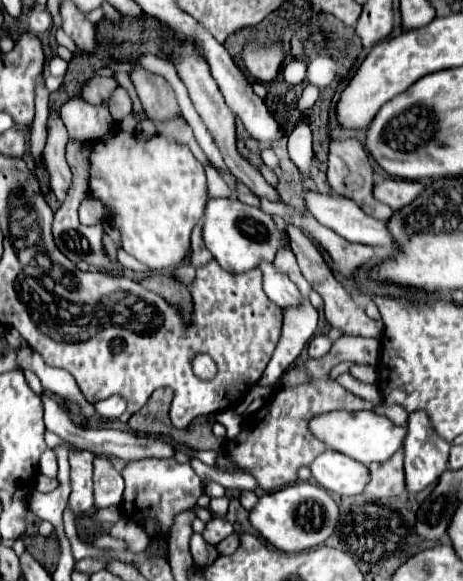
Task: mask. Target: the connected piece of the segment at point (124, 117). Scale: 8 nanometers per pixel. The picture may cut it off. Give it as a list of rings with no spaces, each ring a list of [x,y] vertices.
[[[117,86],[113,92],[111,92],[111,96],[109,96],[109,100],[107,100],[107,108],[109,108],[109,112],[113,114],[113,118],[117,120],[117,124],[119,124],[119,128],[123,128],[123,130],[129,130],[129,132],[135,132],[135,118],[133,118],[133,114],[131,114],[131,110],[133,110],[133,102],[131,102],[131,98],[129,98],[129,94],[127,94],[127,90],[123,88],[123,86]]]

